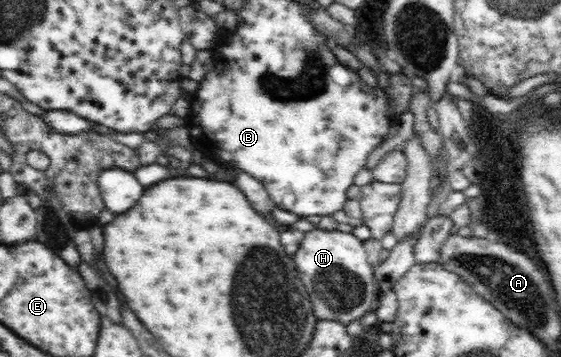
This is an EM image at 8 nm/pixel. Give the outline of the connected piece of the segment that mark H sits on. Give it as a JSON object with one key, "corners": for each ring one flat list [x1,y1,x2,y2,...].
{"corners":[[315,226,313,231,305,233,305,239,295,253,295,265,318,320,349,325,351,321,378,309,380,291,376,271,369,264,363,244,352,233,342,233,337,229,322,231]]}

